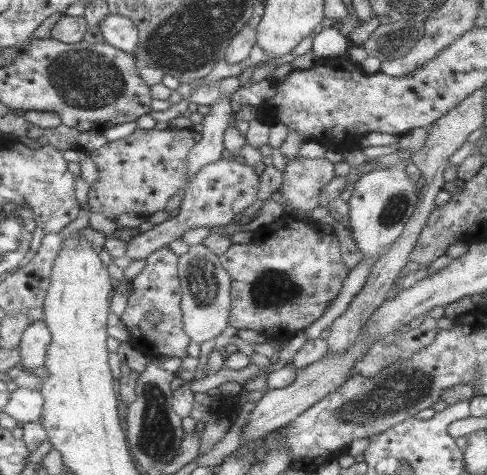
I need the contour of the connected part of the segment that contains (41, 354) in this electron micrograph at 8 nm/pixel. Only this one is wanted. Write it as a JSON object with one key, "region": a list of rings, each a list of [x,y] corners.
{"region":[[[44,319],[33,322],[25,331],[19,349],[22,353],[22,367],[33,371],[45,367],[48,361],[48,349],[53,341],[52,330]]]}

